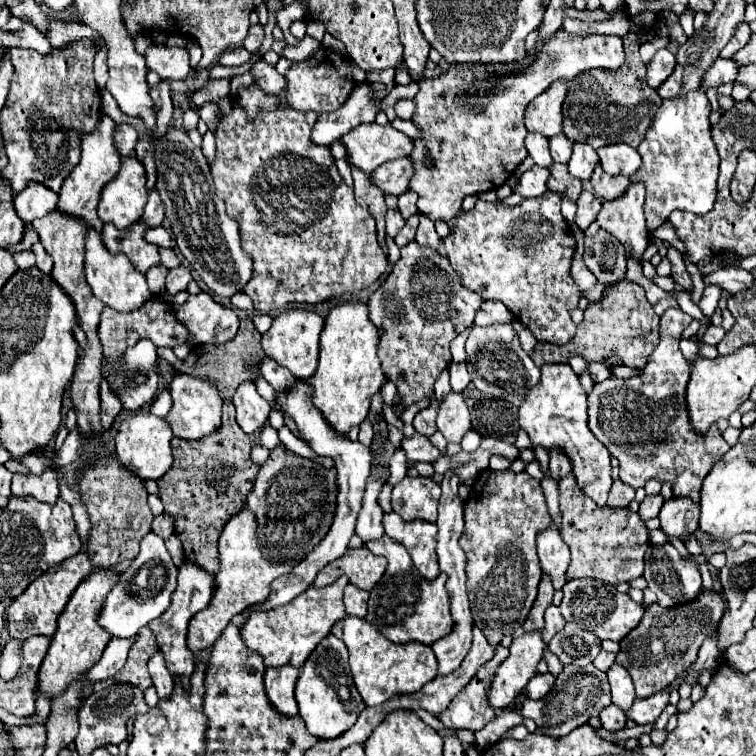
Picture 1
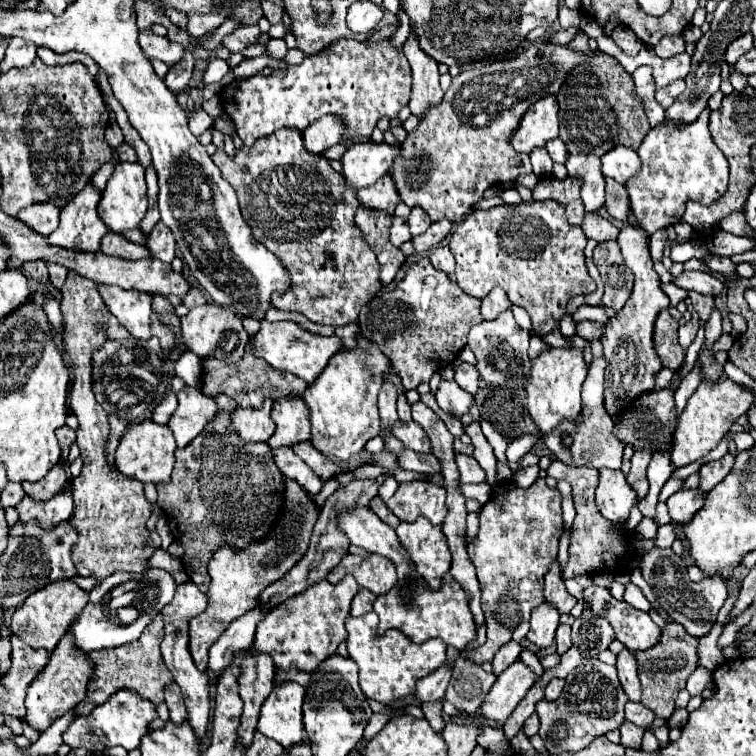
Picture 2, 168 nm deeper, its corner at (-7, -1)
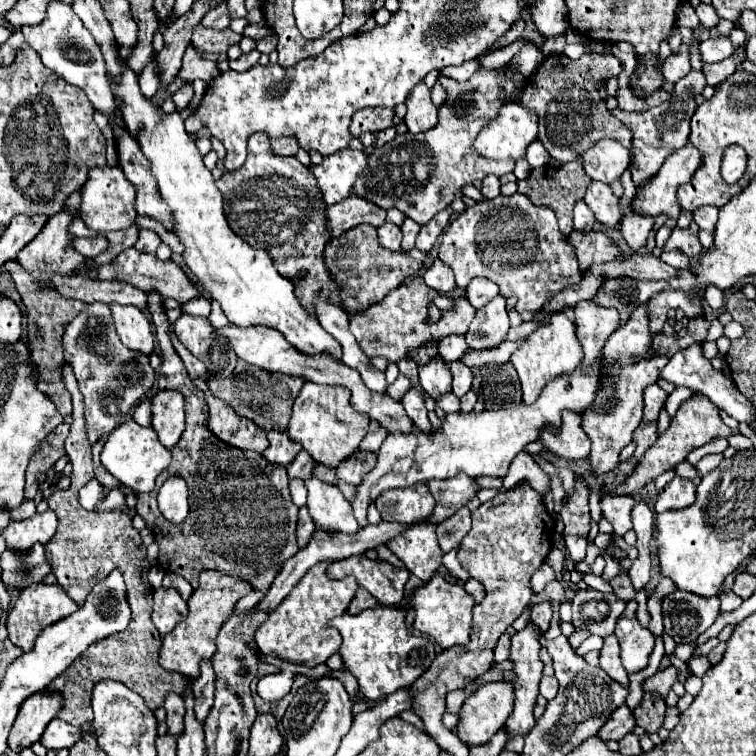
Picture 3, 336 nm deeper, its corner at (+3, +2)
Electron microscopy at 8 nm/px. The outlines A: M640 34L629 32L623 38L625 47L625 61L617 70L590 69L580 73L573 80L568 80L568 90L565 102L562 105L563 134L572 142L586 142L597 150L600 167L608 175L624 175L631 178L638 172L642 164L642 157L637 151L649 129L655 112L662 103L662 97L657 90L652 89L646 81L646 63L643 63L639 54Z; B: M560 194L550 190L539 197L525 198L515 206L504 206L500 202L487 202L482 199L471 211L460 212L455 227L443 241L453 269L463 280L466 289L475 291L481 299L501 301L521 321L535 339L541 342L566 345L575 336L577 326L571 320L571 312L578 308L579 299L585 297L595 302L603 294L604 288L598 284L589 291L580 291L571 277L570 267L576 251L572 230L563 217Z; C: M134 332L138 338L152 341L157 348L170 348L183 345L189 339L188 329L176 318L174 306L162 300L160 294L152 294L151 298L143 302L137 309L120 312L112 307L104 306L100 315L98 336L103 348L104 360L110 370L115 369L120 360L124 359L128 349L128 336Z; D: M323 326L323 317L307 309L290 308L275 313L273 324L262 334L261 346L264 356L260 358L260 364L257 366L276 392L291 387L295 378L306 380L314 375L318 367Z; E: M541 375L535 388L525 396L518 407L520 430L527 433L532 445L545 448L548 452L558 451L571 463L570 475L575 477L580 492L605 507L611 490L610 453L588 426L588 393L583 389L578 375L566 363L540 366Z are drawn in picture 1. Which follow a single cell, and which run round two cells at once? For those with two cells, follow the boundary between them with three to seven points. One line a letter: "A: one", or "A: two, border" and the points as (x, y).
A: two, border (635, 148), (627, 142), (619, 141), (595, 149)
B: one
C: one
D: two, border (264, 355), (273, 357), (296, 377)
E: one

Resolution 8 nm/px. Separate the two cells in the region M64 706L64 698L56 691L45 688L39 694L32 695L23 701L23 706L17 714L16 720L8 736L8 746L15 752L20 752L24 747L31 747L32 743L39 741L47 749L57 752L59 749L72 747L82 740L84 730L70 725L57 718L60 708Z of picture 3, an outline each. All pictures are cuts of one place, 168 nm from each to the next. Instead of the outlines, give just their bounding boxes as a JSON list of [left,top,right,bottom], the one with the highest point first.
[[8,688,64,752],[39,718,84,752]]

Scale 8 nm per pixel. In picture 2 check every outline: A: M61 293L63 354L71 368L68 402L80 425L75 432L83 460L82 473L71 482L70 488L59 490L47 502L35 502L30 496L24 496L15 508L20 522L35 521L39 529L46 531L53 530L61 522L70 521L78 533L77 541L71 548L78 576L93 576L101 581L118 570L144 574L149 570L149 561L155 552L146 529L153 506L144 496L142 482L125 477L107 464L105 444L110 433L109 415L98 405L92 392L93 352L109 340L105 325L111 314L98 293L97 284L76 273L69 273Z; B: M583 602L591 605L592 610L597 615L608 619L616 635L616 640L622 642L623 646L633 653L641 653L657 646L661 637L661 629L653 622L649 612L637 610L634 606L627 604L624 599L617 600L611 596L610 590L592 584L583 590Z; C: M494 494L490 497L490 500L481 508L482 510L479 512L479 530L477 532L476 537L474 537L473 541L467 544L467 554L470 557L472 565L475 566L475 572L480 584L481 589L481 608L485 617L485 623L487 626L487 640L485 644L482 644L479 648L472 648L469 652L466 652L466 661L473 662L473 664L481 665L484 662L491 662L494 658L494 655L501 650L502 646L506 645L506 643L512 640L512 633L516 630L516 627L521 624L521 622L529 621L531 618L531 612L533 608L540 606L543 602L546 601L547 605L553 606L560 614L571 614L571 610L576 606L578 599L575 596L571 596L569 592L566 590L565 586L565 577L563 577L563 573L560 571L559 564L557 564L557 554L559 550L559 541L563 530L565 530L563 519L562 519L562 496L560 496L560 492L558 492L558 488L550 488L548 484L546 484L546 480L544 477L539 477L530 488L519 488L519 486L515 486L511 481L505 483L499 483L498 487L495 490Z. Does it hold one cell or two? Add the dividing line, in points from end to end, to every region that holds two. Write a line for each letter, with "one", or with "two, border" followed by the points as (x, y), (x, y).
A: two, border (70, 488), (72, 510), (69, 520)
B: one
C: two, border (556, 561), (545, 573), (544, 585), (542, 587), (545, 600)

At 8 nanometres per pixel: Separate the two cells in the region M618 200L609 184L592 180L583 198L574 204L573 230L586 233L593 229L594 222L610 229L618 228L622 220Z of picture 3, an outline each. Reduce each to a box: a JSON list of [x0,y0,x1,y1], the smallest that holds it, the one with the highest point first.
[[583,180,622,229],[573,198,596,233]]

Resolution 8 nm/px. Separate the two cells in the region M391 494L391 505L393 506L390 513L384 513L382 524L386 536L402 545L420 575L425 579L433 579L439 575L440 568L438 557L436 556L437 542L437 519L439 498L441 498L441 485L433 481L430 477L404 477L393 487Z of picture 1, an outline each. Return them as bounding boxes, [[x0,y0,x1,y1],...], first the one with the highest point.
[[391,477,441,523],[382,513,440,579]]

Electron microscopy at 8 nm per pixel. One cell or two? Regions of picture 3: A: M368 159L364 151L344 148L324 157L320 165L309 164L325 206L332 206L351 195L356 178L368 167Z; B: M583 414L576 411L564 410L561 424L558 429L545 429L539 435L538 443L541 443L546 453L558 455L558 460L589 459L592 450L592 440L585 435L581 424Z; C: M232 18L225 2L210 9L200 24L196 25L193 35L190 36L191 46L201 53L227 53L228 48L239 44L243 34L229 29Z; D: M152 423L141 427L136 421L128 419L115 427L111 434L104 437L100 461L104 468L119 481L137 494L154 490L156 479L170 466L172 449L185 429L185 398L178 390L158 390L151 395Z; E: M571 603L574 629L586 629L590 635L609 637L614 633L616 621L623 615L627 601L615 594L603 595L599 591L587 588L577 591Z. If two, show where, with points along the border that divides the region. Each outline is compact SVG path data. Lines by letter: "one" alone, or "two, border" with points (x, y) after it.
A: one
B: one
C: two, border (199, 24), (218, 30), (228, 28)
D: two, border (151, 425), (156, 437), (168, 450)
E: one

